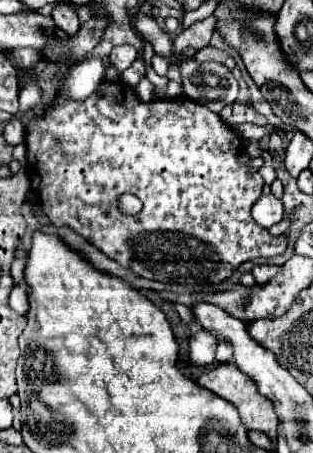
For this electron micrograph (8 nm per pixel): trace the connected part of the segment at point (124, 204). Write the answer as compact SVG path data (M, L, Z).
M124 194L124 196L120 198L120 208L122 208L122 212L126 212L126 214L138 214L140 208L142 208L142 202L140 202L140 198L136 198L134 194Z

